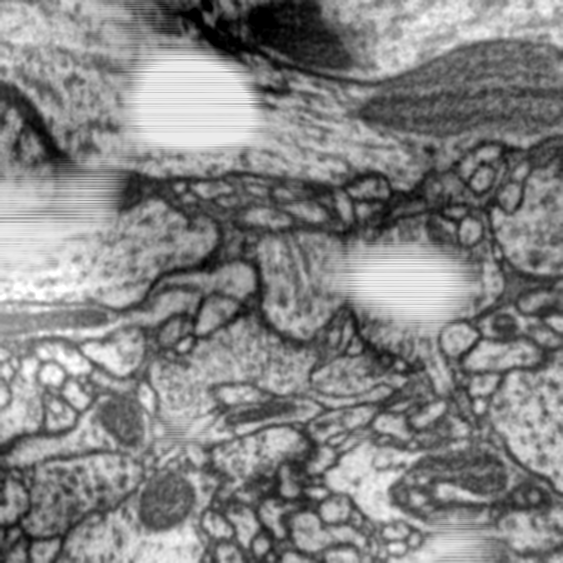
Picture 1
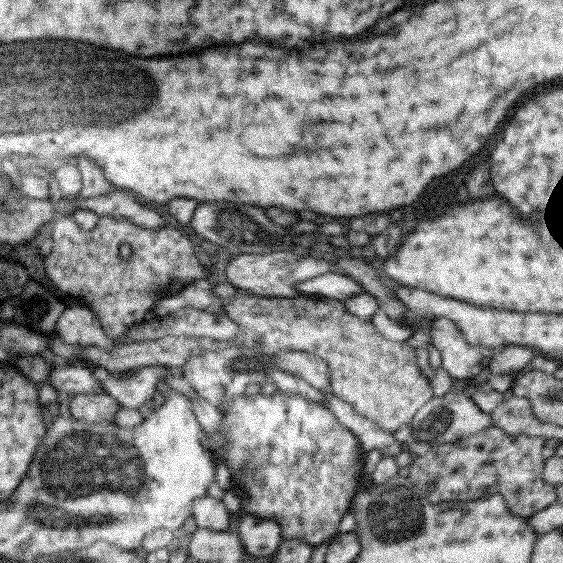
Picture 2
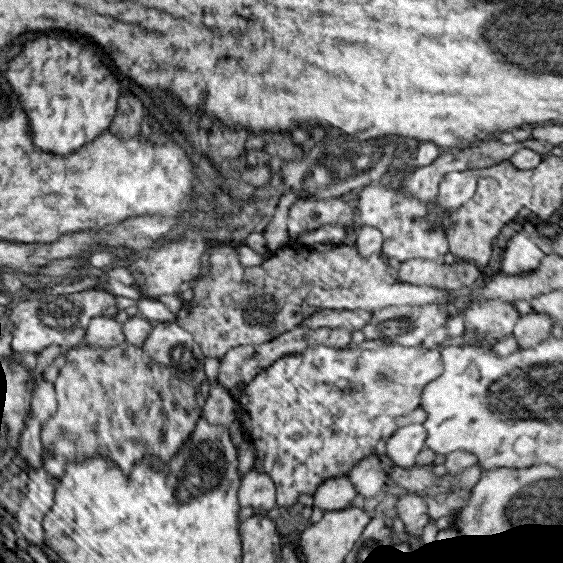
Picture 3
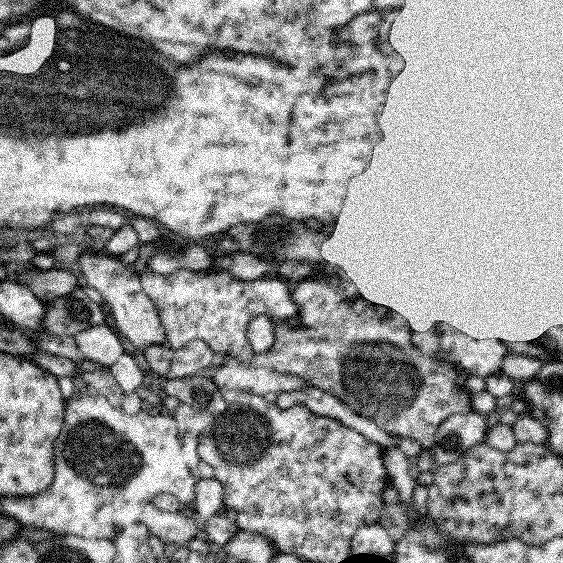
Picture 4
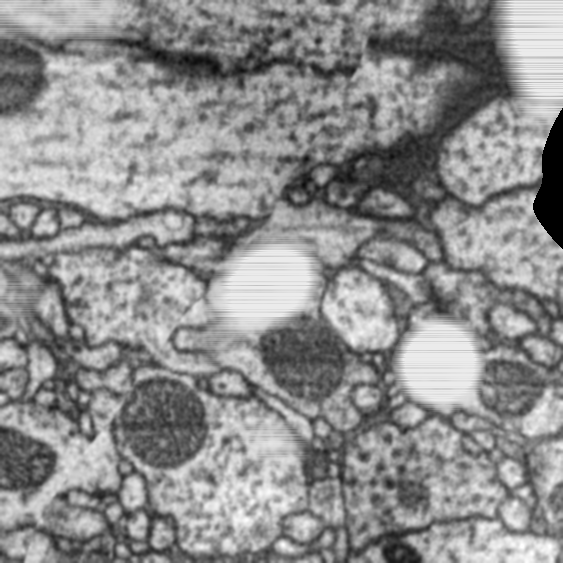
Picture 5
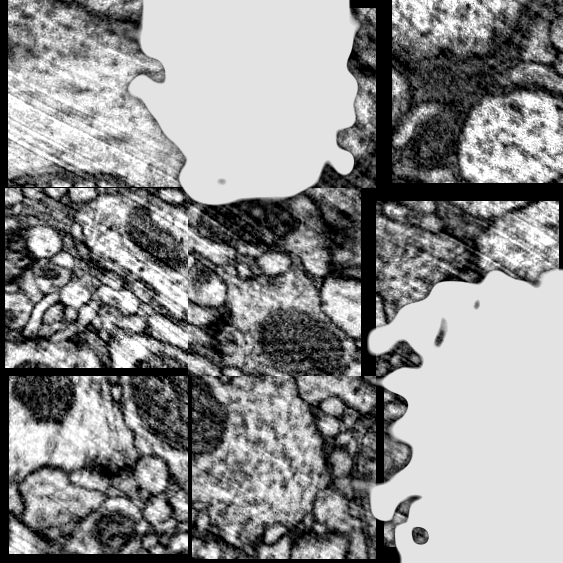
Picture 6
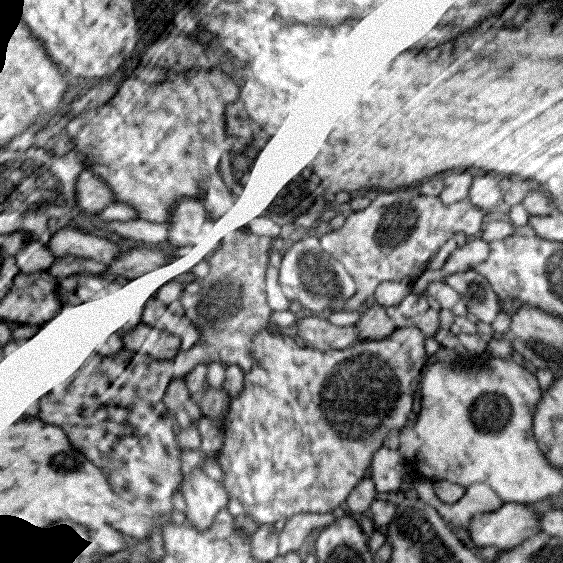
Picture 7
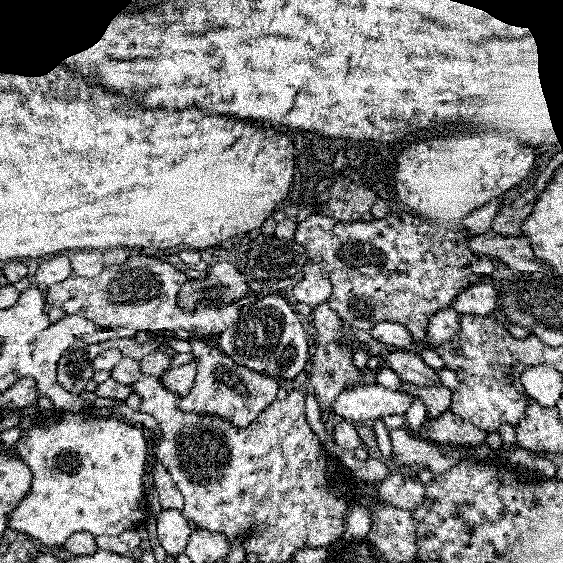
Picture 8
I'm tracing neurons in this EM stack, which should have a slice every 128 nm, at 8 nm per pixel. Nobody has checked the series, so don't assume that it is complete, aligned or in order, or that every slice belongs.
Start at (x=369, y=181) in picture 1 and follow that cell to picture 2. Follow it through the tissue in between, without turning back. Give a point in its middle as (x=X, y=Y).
(x=182, y=209)

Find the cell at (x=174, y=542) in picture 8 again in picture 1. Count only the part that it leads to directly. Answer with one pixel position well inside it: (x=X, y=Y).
(x=335, y=510)

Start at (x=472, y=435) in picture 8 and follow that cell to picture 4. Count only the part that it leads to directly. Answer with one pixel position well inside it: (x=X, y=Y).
(x=342, y=349)

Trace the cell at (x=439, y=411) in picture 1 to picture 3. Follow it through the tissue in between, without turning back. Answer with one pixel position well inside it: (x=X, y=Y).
(x=559, y=308)

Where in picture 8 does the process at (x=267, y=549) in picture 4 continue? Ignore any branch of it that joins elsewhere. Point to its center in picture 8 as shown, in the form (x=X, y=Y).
(x=204, y=548)

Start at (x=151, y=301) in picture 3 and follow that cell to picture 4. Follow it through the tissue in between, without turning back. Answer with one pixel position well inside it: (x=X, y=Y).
(x=484, y=404)

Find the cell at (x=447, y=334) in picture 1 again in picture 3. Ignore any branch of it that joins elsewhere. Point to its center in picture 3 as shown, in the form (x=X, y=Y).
(x=521, y=254)

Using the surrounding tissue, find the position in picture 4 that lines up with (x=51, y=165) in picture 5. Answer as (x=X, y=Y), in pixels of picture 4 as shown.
(x=138, y=175)

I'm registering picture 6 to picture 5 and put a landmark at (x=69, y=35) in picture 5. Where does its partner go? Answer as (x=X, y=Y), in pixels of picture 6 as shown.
(x=80, y=9)

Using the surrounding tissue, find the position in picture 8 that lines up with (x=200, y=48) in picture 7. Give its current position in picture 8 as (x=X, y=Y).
(x=335, y=193)

